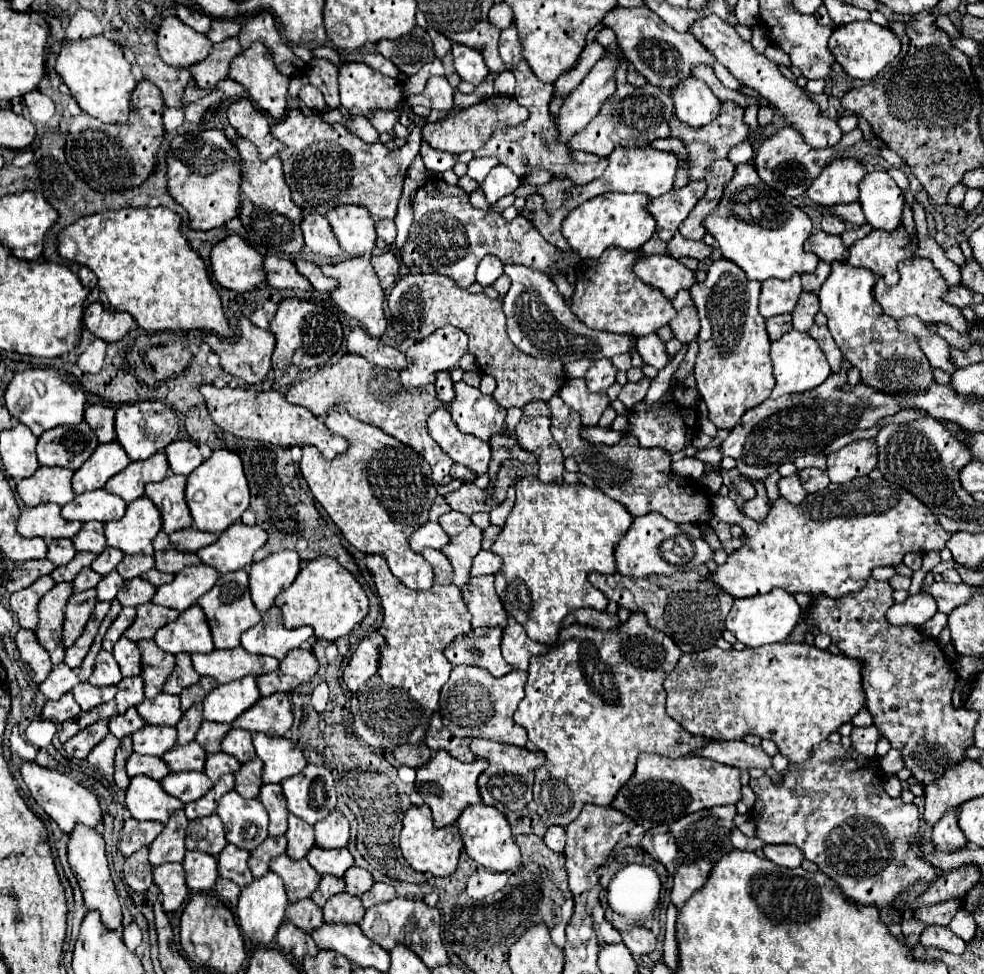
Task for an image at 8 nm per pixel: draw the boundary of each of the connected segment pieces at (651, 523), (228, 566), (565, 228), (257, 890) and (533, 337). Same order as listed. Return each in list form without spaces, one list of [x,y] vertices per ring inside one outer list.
[[[648,513],[644,517],[634,517],[628,533],[614,547],[618,573],[632,575],[632,577],[644,577],[644,575],[672,575],[672,571],[680,571],[682,567],[666,563],[660,555],[660,543],[670,539],[670,537],[676,537],[676,535],[682,535],[680,525],[666,519],[664,515]]]
[[[236,521],[228,527],[216,543],[196,551],[204,565],[214,567],[218,573],[240,571],[252,563],[252,555],[264,547],[268,533],[256,525],[248,527]]]
[[[604,193],[576,207],[562,221],[562,235],[582,259],[598,259],[608,247],[638,251],[654,235],[654,219],[646,211],[648,195],[640,193]]]
[[[268,871],[264,877],[254,879],[250,885],[242,887],[242,891],[240,891],[238,905],[236,905],[236,915],[238,915],[238,921],[240,921],[240,929],[244,931],[244,935],[248,935],[252,939],[254,945],[268,947],[274,941],[280,923],[284,921],[286,905],[288,905],[288,897],[286,897],[282,879],[274,871]]]
[[[506,265],[504,273],[512,279],[512,285],[502,299],[502,309],[506,315],[506,327],[510,341],[524,353],[536,359],[556,359],[570,363],[576,359],[602,359],[620,353],[630,353],[634,339],[628,335],[612,335],[608,331],[592,331],[586,327],[568,307],[568,303],[558,293],[552,279],[546,273],[528,269],[522,265]]]

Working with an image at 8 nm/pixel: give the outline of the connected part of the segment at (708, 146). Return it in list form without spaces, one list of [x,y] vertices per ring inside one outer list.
[[[722,103],[718,117],[714,121],[710,121],[706,127],[690,127],[690,125],[678,121],[676,117],[672,117],[668,137],[684,141],[688,157],[686,159],[680,157],[680,155],[676,155],[676,157],[680,161],[680,167],[686,167],[690,171],[690,181],[704,179],[708,183],[706,195],[696,203],[696,207],[690,211],[690,215],[680,225],[680,233],[686,239],[700,241],[706,233],[704,227],[702,227],[704,215],[708,215],[708,211],[712,211],[712,207],[716,207],[716,203],[720,201],[724,183],[728,183],[728,179],[732,179],[732,175],[734,175],[734,165],[728,161],[728,151],[748,137],[748,125],[744,123],[744,107],[740,107],[736,103]]]

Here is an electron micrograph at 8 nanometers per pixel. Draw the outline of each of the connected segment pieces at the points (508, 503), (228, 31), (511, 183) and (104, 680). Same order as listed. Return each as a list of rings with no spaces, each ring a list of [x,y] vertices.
[[[514,485],[508,489],[506,501],[490,511],[490,525],[502,527],[502,525],[504,525],[504,519],[506,519],[506,517],[510,515],[510,511],[512,511],[512,503],[514,503]]]
[[[212,19],[208,33],[204,33],[212,43],[220,43],[228,37],[236,37],[240,31],[240,25],[234,21],[220,21],[220,19]]]
[[[496,165],[496,167],[486,175],[486,179],[482,181],[480,187],[482,187],[488,203],[494,205],[500,197],[514,193],[514,189],[516,189],[518,185],[520,185],[520,179],[518,179],[512,171],[508,171],[508,167]]]
[[[100,651],[88,681],[92,685],[116,685],[120,679],[122,679],[120,667],[116,667],[116,659],[112,659],[112,653]]]

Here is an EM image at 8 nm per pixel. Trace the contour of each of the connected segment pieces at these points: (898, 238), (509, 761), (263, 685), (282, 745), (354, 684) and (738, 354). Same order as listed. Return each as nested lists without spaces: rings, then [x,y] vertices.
[[[904,223],[894,231],[872,229],[864,239],[850,247],[848,263],[854,267],[868,267],[874,275],[884,277],[890,285],[898,283],[898,263],[912,259],[918,249],[918,237],[910,239]]]
[[[472,739],[470,749],[476,757],[486,759],[490,765],[488,769],[478,777],[478,793],[482,803],[486,805],[502,805],[508,811],[524,809],[532,801],[532,783],[534,783],[534,769],[544,765],[544,753],[542,751],[528,751],[524,747],[516,745],[504,745],[488,739]]]
[[[294,649],[288,651],[288,655],[284,657],[284,661],[280,661],[280,667],[272,673],[264,673],[256,677],[260,695],[268,697],[272,693],[278,691],[292,691],[294,687],[308,683],[318,671],[318,661],[314,657],[312,651],[304,651],[304,649]]]
[[[254,733],[254,749],[262,759],[262,781],[280,783],[286,777],[300,773],[306,765],[302,749],[286,737],[270,737],[266,733]]]
[[[376,631],[370,637],[364,637],[356,651],[352,653],[342,679],[346,687],[354,693],[364,681],[368,681],[376,671],[378,671],[378,659],[380,659],[380,643],[384,643],[384,637]]]
[[[716,259],[708,269],[706,281],[692,285],[690,295],[702,325],[698,333],[700,353],[694,367],[696,385],[708,407],[708,419],[716,429],[732,431],[740,417],[768,399],[774,389],[770,339],[764,317],[758,313],[760,283],[748,281],[734,263]]]

